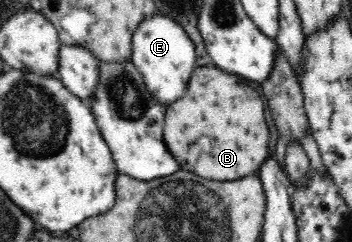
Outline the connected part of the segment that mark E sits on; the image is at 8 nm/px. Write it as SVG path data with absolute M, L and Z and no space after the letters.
M152 17L136 27L132 35L132 60L140 76L144 78L144 86L157 103L166 108L170 103L184 97L188 89L188 81L192 78L196 51L190 37L184 33L180 25L176 25L168 17Z

